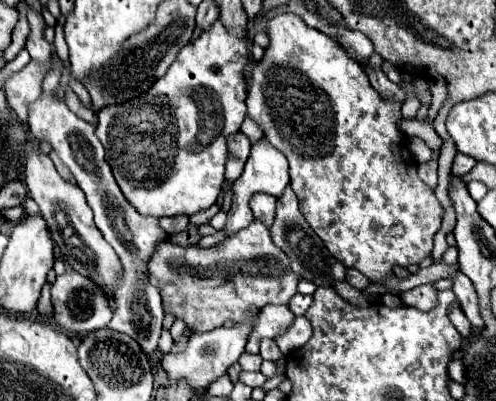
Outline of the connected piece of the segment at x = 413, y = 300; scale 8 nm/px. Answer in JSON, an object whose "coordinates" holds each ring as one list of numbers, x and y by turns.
{"coordinates":[[432,282,404,292,400,297,404,305,415,307,422,311,429,311,438,303,437,290]]}

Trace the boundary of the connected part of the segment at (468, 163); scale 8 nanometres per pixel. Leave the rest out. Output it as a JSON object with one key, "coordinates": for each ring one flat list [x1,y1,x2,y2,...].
{"coordinates":[[457,152,453,164,452,172,456,175,465,175,476,165,476,160,471,156,466,156,461,152]]}

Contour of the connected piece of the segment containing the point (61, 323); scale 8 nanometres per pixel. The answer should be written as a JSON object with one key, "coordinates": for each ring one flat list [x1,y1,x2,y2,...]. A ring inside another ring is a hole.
{"coordinates":[[68,270,60,276,56,276,56,282,52,284,52,306,54,306,54,326,58,326,62,332,68,334,90,334,94,330,106,328,106,324,112,318,112,312,106,304,106,294,86,276]]}

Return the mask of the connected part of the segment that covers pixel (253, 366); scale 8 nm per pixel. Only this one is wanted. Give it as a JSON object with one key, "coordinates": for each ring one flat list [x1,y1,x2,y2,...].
{"coordinates":[[244,352,238,362,240,362,242,370,260,370,262,358,260,358,260,354,248,354,248,352]]}

